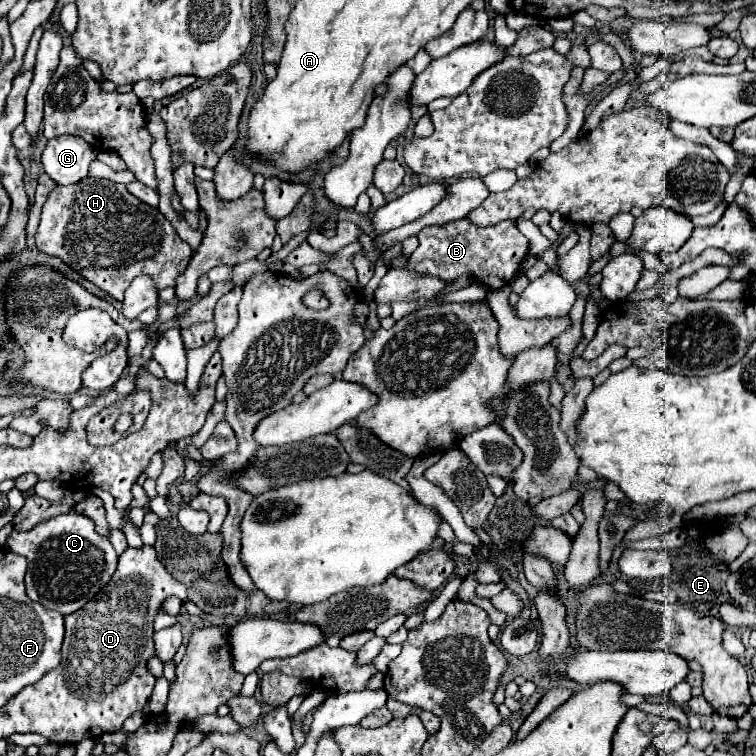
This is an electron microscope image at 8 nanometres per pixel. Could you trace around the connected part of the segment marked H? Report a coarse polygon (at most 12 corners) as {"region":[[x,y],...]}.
{"region":[[125,184],[55,186],[37,248],[119,302],[193,254]]}

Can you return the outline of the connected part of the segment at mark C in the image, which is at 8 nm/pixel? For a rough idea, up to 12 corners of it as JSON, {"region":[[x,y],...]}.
{"region":[[79,512],[13,532],[27,596],[59,614],[89,602],[117,552]]}

